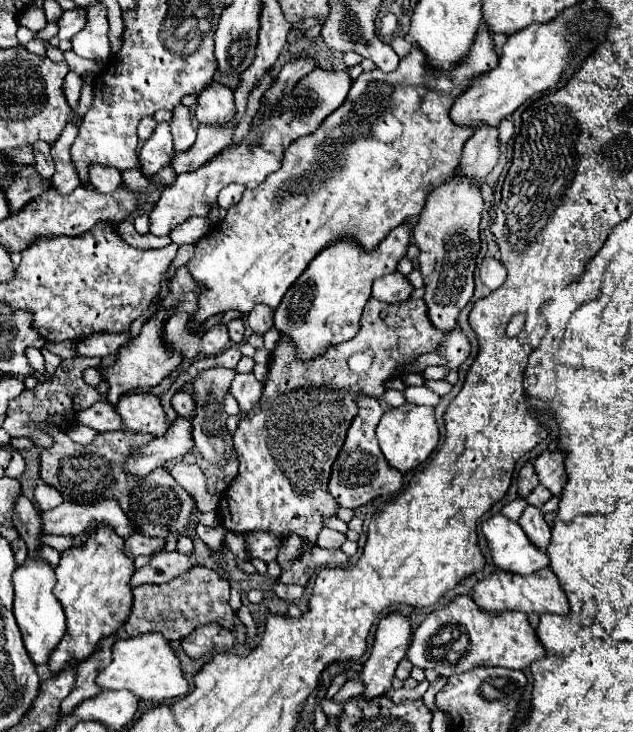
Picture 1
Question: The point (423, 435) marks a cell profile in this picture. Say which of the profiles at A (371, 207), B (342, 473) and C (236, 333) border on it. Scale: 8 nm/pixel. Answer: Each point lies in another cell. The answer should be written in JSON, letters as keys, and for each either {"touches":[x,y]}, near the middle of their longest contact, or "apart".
{"A":"apart","B":{"touches":[380,447]},"C":"apart"}

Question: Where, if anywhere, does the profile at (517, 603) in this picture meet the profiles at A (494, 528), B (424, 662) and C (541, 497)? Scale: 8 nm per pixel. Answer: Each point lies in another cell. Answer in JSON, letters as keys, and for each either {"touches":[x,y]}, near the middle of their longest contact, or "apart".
{"A":{"touches":[518,573]},"B":{"touches":[497,612]},"C":"apart"}

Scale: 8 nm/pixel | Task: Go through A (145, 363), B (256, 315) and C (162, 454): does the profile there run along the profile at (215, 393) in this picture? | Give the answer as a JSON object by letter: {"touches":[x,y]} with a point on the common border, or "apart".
{"A":"apart","B":"apart","C":{"touches":[192,431]}}

